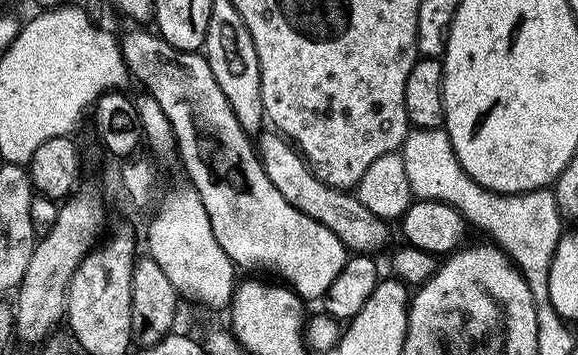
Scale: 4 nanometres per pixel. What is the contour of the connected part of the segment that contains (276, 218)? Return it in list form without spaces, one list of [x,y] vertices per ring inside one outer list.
[[[133,25],[130,26],[124,35],[120,36],[119,42],[122,57],[126,61],[130,76],[140,81],[145,88],[151,92],[153,100],[159,104],[159,109],[164,113],[166,124],[173,127],[173,135],[175,136],[175,148],[177,156],[183,160],[183,169],[187,172],[186,180],[191,188],[197,191],[197,195],[201,195],[201,203],[205,203],[205,211],[209,215],[209,227],[213,227],[213,235],[217,235],[217,243],[221,243],[221,247],[225,251],[225,255],[229,255],[229,259],[235,262],[240,270],[243,269],[268,269],[271,273],[276,273],[280,282],[286,283],[290,288],[295,290],[298,297],[303,298],[304,302],[311,303],[318,299],[326,298],[329,286],[333,284],[333,279],[337,279],[337,275],[341,275],[341,267],[345,267],[349,251],[341,243],[341,239],[337,239],[337,235],[333,235],[333,231],[329,231],[329,227],[325,227],[321,223],[317,223],[317,219],[309,219],[309,215],[305,215],[301,211],[297,211],[297,207],[293,207],[285,200],[281,191],[277,191],[277,187],[273,187],[273,183],[269,183],[269,175],[265,175],[265,171],[259,162],[259,155],[256,146],[253,144],[252,138],[241,127],[241,123],[237,123],[237,115],[233,115],[233,107],[229,107],[229,99],[225,99],[225,95],[221,95],[221,87],[217,87],[217,79],[213,79],[213,71],[209,71],[209,63],[207,59],[198,52],[189,53],[181,49],[172,47],[163,37],[159,36],[152,30]]]

